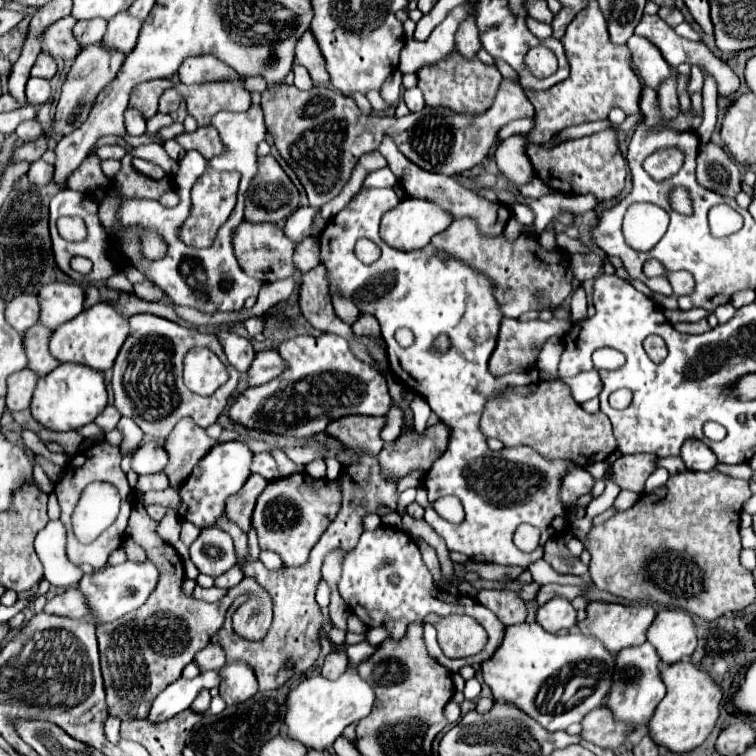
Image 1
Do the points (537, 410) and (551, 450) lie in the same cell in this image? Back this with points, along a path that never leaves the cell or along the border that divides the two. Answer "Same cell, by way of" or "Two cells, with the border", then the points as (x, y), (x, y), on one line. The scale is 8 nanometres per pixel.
Same cell, by way of (551, 445)

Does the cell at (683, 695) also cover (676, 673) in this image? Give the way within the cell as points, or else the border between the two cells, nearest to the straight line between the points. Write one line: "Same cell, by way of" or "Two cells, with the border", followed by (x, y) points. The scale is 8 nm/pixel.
Same cell, by way of (679, 683)

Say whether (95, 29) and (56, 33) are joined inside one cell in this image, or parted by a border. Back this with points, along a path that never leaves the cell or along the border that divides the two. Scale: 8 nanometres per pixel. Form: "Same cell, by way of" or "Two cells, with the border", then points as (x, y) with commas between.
Two cells, with the border (78, 21), (75, 24), (75, 27), (72, 29), (72, 33), (73, 36), (75, 36), (76, 41), (79, 41), (80, 45), (83, 45), (84, 47)

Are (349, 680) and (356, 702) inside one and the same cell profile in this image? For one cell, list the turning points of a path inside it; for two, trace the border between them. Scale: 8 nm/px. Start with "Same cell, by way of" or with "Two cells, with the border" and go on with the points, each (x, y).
Same cell, by way of (353, 691)

